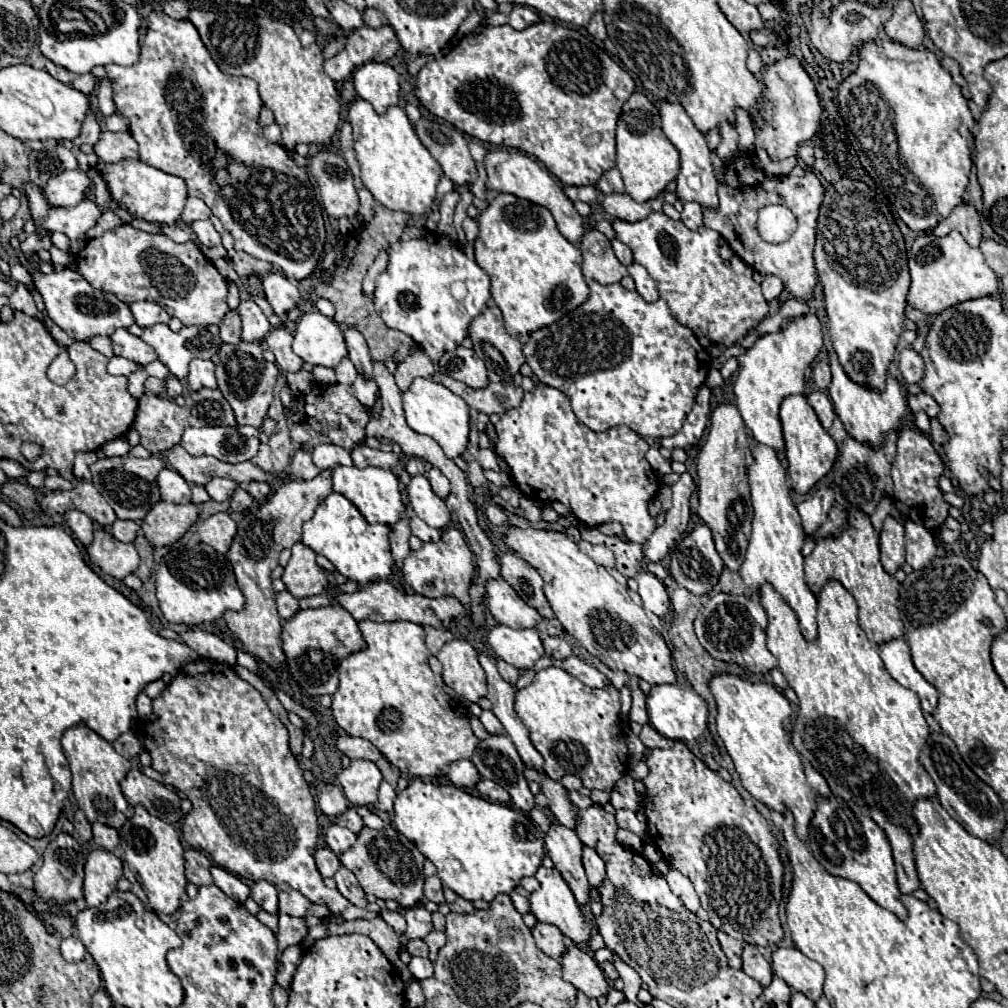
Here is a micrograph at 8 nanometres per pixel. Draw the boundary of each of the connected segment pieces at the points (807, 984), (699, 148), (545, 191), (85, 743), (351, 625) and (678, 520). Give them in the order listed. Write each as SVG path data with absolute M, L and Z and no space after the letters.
M778 948L772 954L772 968L776 976L798 992L804 992L810 1000L820 1000L824 984L824 968L804 956L798 948Z
M662 100L658 104L660 108L660 116L662 116L662 130L666 134L666 138L676 146L676 150L680 152L680 174L676 176L676 196L680 202L698 202L702 208L714 210L718 206L718 180L714 174L714 166L712 166L712 158L710 158L710 150L706 146L704 136L700 134L700 130L694 126L692 118L686 114L686 110L680 104L670 104L666 100Z
M492 150L486 156L486 172L488 172L486 186L492 194L508 192L508 194L514 194L518 198L524 198L524 200L530 200L534 204L548 208L552 212L562 236L566 240L570 240L572 244L582 242L584 218L576 212L574 202L564 194L564 188L560 186L560 182L554 180L552 174L548 170L544 170L532 156L528 156L524 152L516 152L516 150Z
M74 726L68 728L62 736L62 748L70 762L72 770L72 792L80 806L80 810L86 814L88 822L100 822L106 826L112 826L120 830L130 818L132 810L120 790L120 780L128 774L130 762L120 756L110 742L100 738L96 732L92 732L86 726Z
M342 606L300 610L292 620L284 622L282 628L282 650L286 654L288 672L310 696L334 694L338 688L340 660L364 648L366 642L360 634L358 622Z
M684 472L680 476L680 482L682 482L682 486L672 486L674 506L668 510L664 524L658 526L654 530L654 534L642 544L642 554L650 562L660 562L668 554L670 546L676 544L678 540L682 540L682 534L686 532L688 518L690 518L688 500L696 486L688 472Z

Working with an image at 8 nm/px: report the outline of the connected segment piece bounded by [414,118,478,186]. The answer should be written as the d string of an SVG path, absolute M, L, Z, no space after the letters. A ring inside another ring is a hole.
M422 118L414 128L420 142L428 148L428 152L442 166L444 174L456 186L472 184L478 178L476 162L470 156L468 142L452 124L444 120Z

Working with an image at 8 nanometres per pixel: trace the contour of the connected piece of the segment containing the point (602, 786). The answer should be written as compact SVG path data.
M560 666L536 674L536 680L516 692L516 714L530 732L534 748L544 758L544 770L554 780L574 774L588 790L610 792L628 770L628 746L618 728L620 694L614 684L590 688Z

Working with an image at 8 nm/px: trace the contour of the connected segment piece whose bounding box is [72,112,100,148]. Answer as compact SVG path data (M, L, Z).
M90 112L90 114L86 116L86 120L84 120L84 126L82 126L80 136L78 136L78 138L74 138L74 140L72 140L72 144L74 144L76 148L78 148L78 146L82 146L82 144L90 144L90 146L94 146L94 144L98 142L98 136L100 136L100 126L98 126L98 122L96 122L94 114Z

